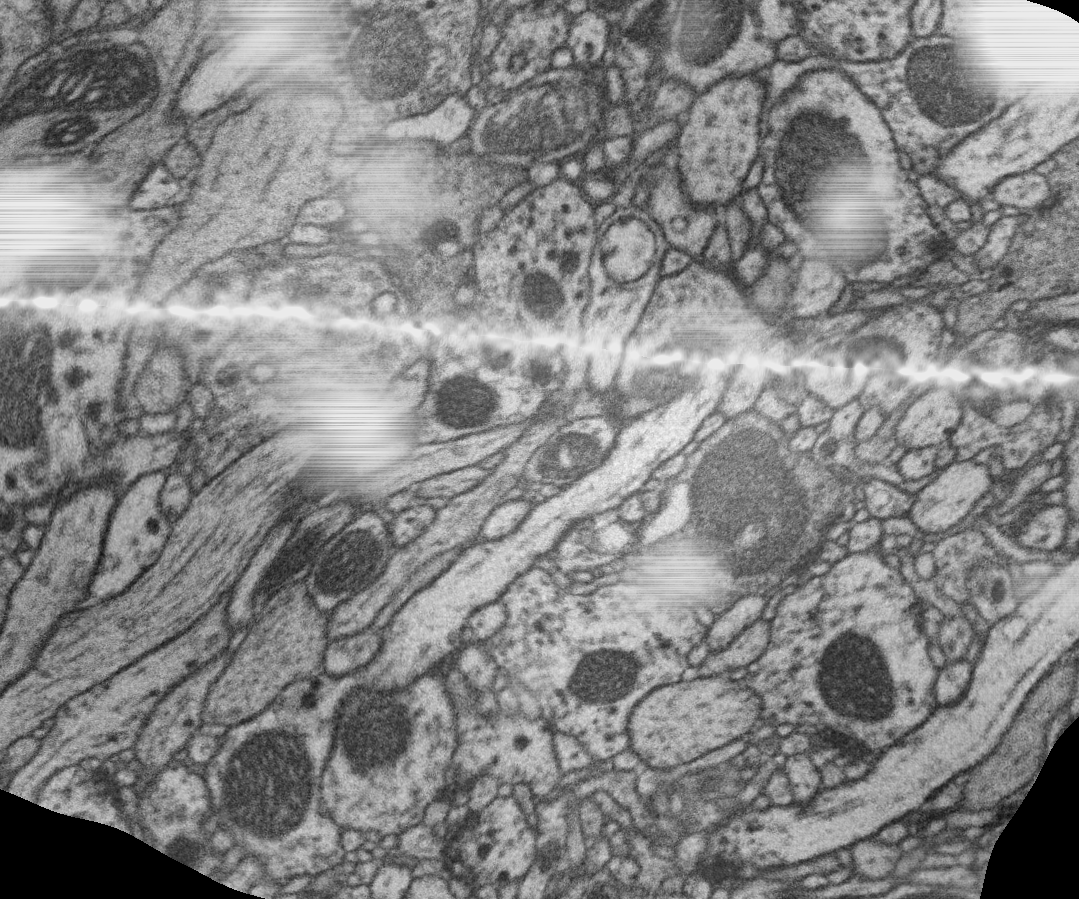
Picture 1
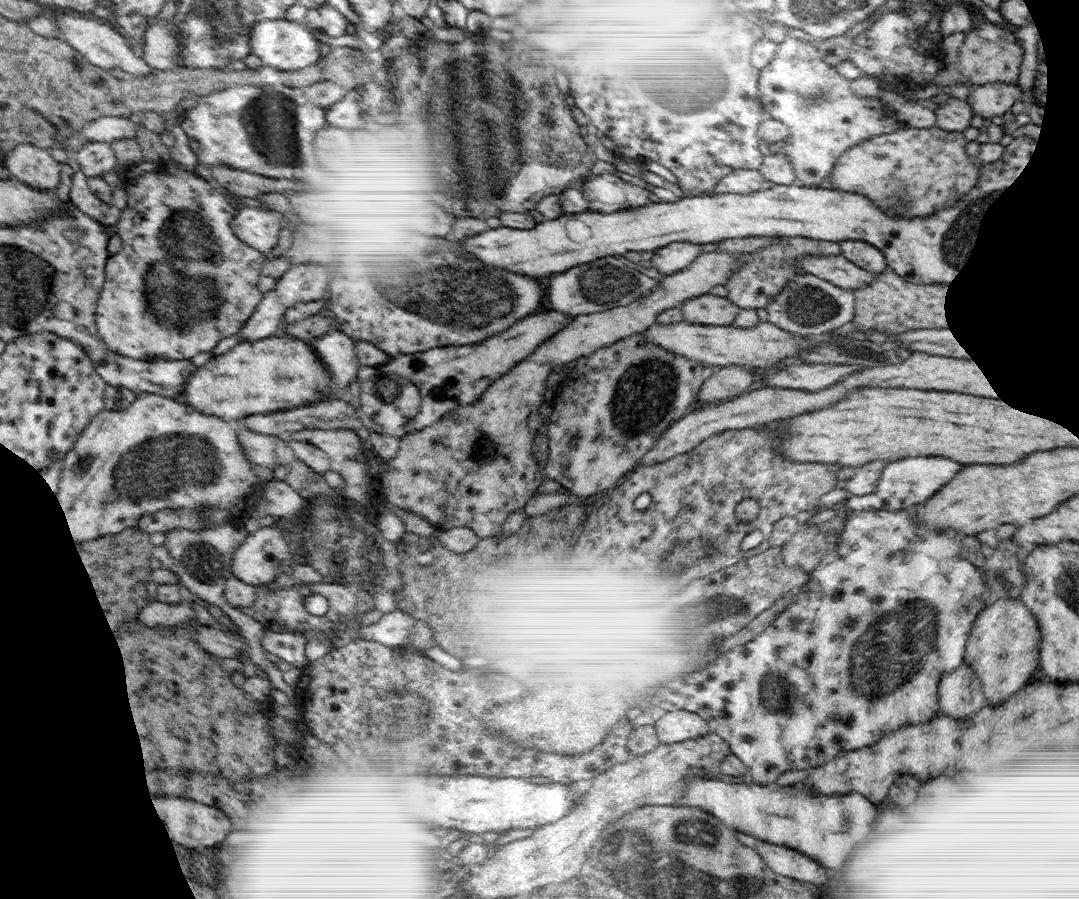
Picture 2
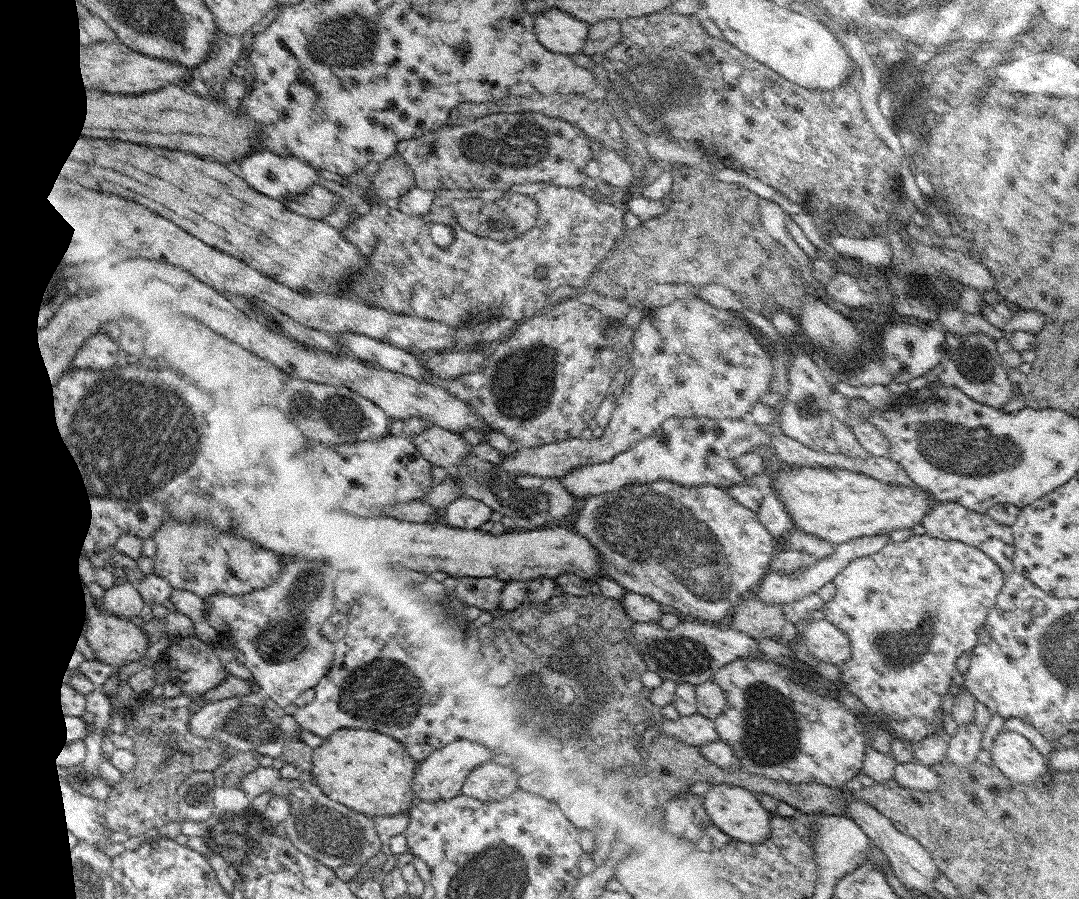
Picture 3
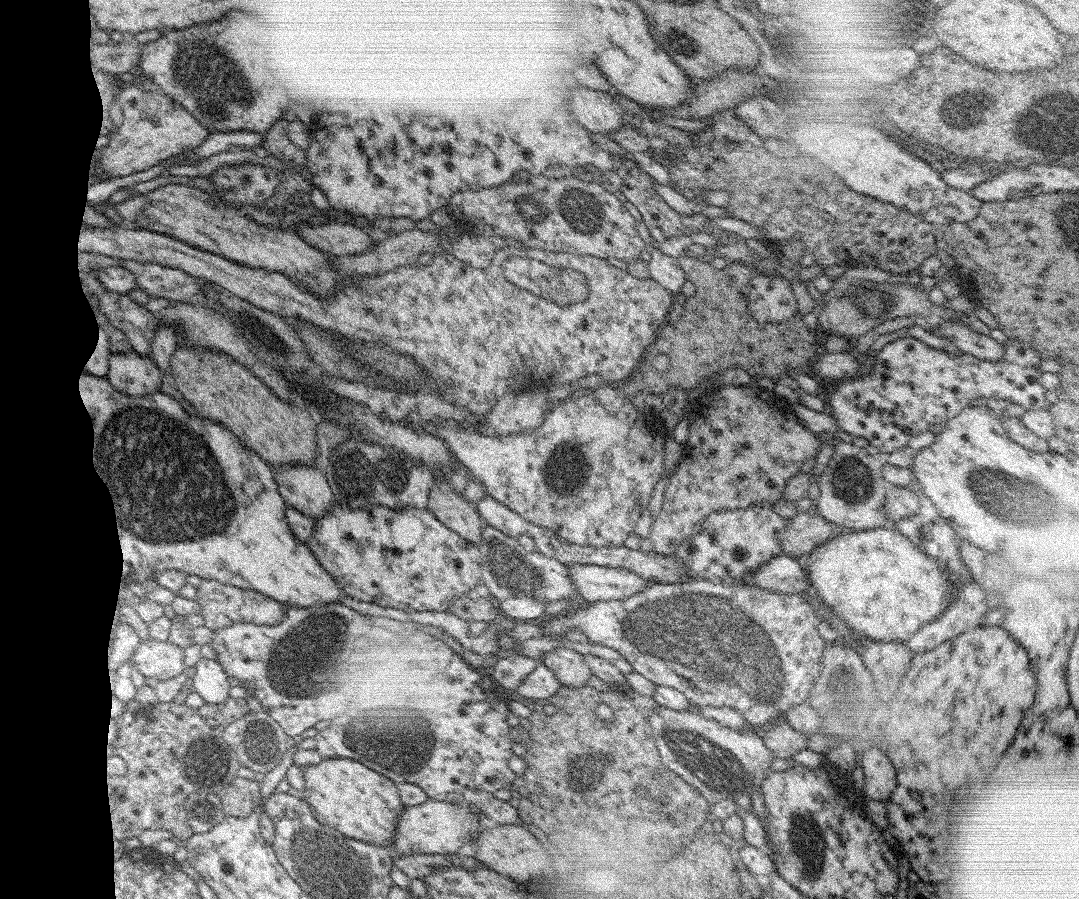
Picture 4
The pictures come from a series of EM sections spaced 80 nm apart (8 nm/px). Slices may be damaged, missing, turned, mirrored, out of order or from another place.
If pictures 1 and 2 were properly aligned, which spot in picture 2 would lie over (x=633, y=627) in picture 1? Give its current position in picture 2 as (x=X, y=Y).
(x=626, y=105)

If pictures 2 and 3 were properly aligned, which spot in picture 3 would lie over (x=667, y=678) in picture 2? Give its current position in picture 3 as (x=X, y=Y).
(x=559, y=95)

